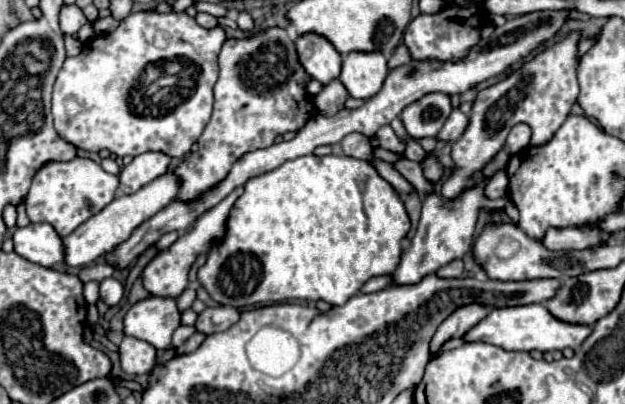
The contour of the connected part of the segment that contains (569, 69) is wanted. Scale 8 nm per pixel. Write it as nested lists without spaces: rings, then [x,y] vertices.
[[[570,31],[560,43],[546,47],[532,61],[512,71],[506,79],[478,91],[472,111],[468,115],[468,127],[464,135],[452,145],[454,171],[442,181],[440,197],[444,201],[456,199],[468,189],[468,183],[472,181],[474,173],[482,171],[484,165],[504,147],[506,135],[516,123],[530,125],[532,131],[530,147],[544,145],[552,139],[552,135],[566,121],[572,105],[578,99],[580,87],[576,71],[580,65],[578,57],[580,37],[582,37],[580,31]]]

